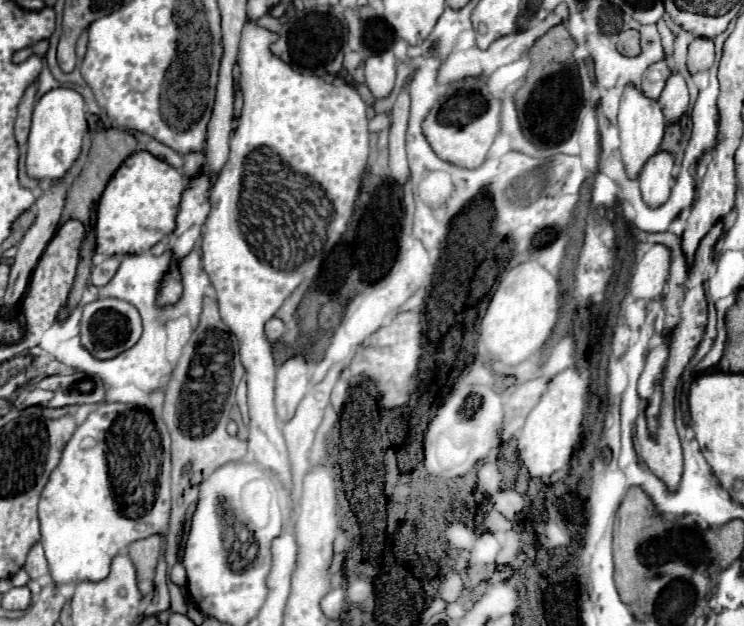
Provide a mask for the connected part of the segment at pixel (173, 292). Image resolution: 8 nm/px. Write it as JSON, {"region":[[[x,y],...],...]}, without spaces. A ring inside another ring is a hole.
{"region":[[[172,268],[166,274],[166,280],[162,282],[162,292],[158,296],[158,304],[174,304],[174,300],[178,300],[178,296],[182,294],[182,284],[178,280],[178,268]]]}

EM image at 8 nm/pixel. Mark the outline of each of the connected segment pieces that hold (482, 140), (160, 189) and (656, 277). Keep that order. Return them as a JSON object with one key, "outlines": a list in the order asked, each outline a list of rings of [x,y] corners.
{"outlines":[[[[494,102],[492,110],[488,110],[484,116],[480,116],[480,118],[476,118],[464,126],[444,126],[444,124],[438,124],[434,116],[428,116],[424,120],[422,128],[424,128],[424,134],[430,142],[430,146],[434,148],[434,152],[442,160],[448,160],[448,162],[462,166],[462,168],[478,168],[484,162],[484,158],[486,158],[486,154],[488,154],[488,150],[496,138],[498,122],[500,122],[498,116],[500,116],[500,102]]],[[[134,152],[118,168],[118,172],[108,182],[100,204],[98,204],[98,220],[96,220],[96,252],[106,256],[116,254],[142,254],[150,250],[162,236],[170,234],[176,228],[176,214],[180,208],[182,192],[186,190],[184,176],[150,156],[150,152]]],[[[654,244],[638,262],[632,278],[632,294],[638,300],[654,300],[664,294],[664,286],[670,274],[670,250],[662,244]]]]}

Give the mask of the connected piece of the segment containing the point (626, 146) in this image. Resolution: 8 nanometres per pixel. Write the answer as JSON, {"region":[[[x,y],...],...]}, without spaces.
{"region":[[[630,86],[626,88],[622,102],[620,102],[620,114],[618,114],[618,128],[620,128],[620,154],[624,160],[624,170],[630,180],[636,180],[642,172],[644,164],[660,150],[660,142],[664,136],[664,114],[656,100],[650,100],[642,94],[642,90]]]}

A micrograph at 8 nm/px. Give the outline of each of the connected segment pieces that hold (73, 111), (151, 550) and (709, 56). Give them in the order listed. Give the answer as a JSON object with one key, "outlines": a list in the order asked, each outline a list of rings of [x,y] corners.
{"outlines":[[[[54,88],[46,92],[32,116],[32,128],[28,136],[28,154],[26,154],[26,174],[40,182],[60,182],[64,176],[78,164],[84,152],[88,134],[86,112],[82,96],[72,88]]],[[[152,534],[148,538],[136,540],[134,544],[128,546],[130,558],[136,566],[136,578],[138,578],[138,588],[142,596],[148,596],[154,588],[154,564],[158,562],[160,550],[162,550],[162,536]]],[[[694,38],[694,42],[688,48],[688,60],[686,68],[690,74],[708,70],[714,64],[714,42],[706,38]]]]}

